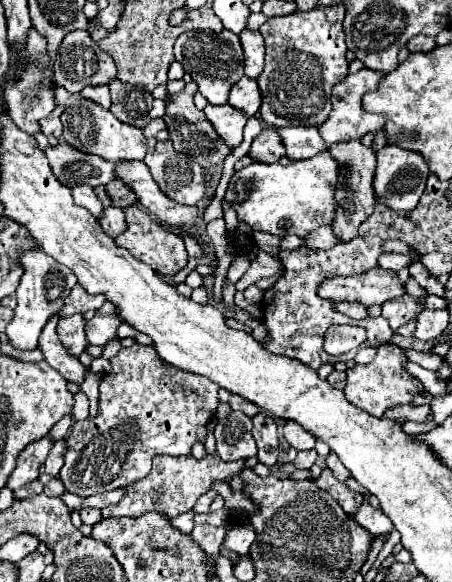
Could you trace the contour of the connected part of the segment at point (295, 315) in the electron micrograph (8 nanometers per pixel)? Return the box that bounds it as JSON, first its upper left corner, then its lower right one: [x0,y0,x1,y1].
[263,237,409,369]

